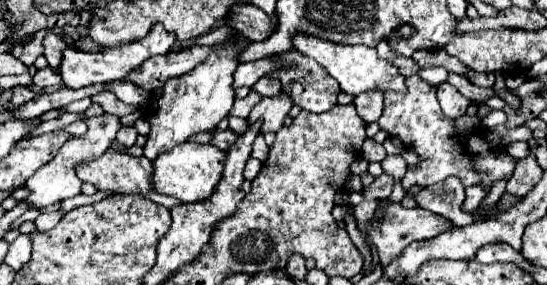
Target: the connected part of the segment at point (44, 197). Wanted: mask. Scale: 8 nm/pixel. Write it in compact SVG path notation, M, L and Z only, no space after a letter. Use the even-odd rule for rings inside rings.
M103 113L99 117L91 117L85 121L87 123L87 133L81 135L81 137L71 137L63 147L61 151L55 155L55 159L51 163L47 163L45 167L41 167L35 175L31 175L27 179L27 187L31 189L31 195L27 197L27 201L35 207L35 209L41 209L41 207L49 207L57 201L63 201L67 197L75 197L81 193L81 179L77 179L75 175L75 165L81 163L81 161L89 161L89 159L95 159L99 157L101 153L105 153L117 131L121 129L121 121L117 115L109 115L109 113Z

